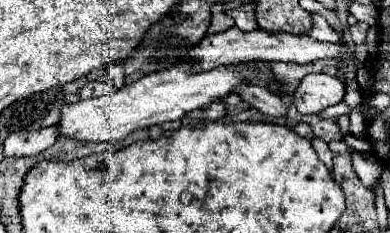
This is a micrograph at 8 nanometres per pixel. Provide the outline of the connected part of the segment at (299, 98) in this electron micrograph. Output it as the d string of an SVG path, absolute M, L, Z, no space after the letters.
M309 74L301 80L293 94L293 104L299 114L319 114L327 106L341 102L345 96L345 84L331 74Z

